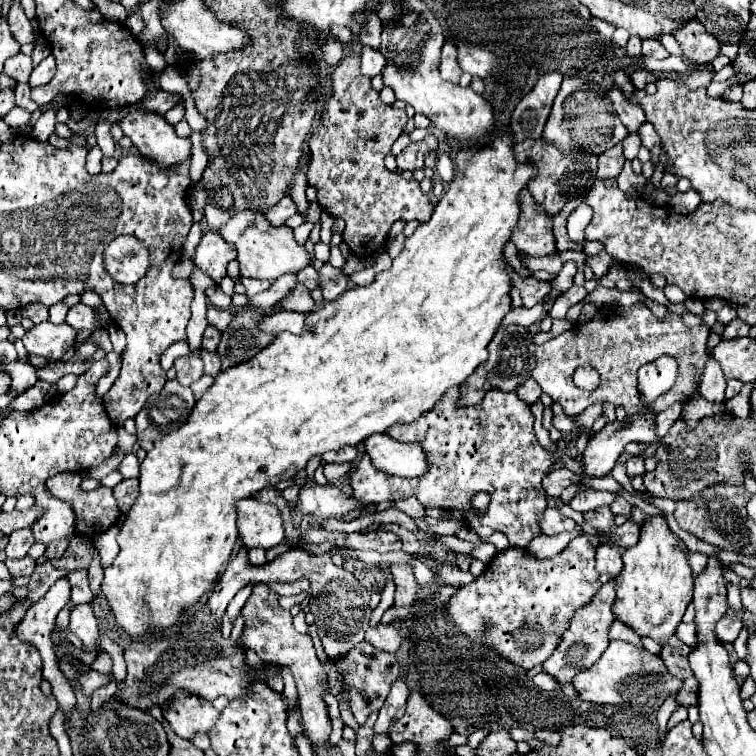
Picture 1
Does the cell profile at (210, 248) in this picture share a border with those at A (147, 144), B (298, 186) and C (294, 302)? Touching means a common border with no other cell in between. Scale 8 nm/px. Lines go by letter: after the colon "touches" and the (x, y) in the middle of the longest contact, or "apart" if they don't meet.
A: apart
B: apart
C: apart

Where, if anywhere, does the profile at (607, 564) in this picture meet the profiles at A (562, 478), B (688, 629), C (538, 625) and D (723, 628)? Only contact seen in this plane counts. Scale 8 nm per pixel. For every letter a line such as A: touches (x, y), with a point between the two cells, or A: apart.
A: apart
B: apart
C: touches (595, 560)
D: apart

